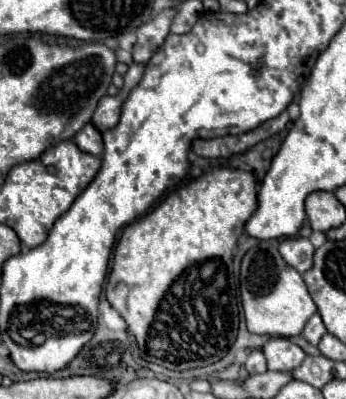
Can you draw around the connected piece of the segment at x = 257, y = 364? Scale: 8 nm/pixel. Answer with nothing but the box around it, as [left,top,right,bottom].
[245,351,267,375]

